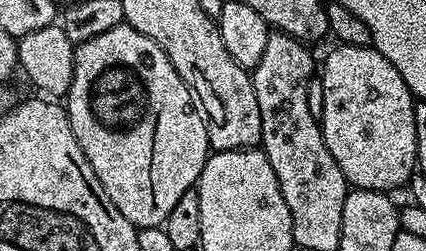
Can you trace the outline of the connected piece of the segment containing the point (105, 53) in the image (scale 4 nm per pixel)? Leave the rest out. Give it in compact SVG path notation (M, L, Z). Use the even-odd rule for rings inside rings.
M123 25L108 29L108 33L100 33L100 37L75 46L72 85L64 97L64 106L72 133L76 133L76 141L80 141L80 149L84 149L88 165L92 165L92 173L100 177L104 193L112 197L112 205L124 213L126 220L139 229L165 224L176 201L197 184L212 154L204 105L194 96L193 87L176 73L164 49L135 27Z

